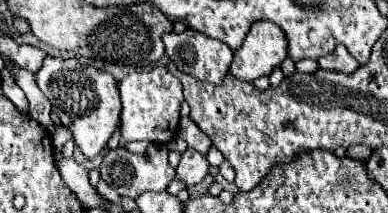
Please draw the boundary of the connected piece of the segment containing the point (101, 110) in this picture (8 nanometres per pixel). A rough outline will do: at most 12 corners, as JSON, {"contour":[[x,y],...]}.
{"contour":[[47,56],[35,82],[85,158],[121,122],[105,70]]}

